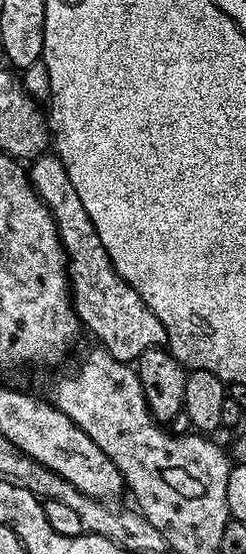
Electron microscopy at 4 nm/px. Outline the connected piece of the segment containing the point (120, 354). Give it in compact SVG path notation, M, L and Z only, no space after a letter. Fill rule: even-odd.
M43 154L29 165L28 175L32 186L48 206L58 227L60 242L64 246L68 261L70 298L74 302L74 313L78 315L79 325L85 331L87 328L98 339L95 341L105 348L107 354L117 360L134 362L140 354L144 354L144 350L163 347L166 343L166 331L160 318L156 318L156 314L148 310L144 298L140 298L140 294L136 294L136 290L132 290L132 286L128 286L128 282L120 278L117 268L112 266L108 250L104 250L104 242L100 242L100 234L96 234L96 226L92 226L92 218L88 218L88 210L84 210L84 205L80 203L80 197L76 195L76 190L72 186L72 178L68 178L64 170L64 162L60 162L56 154Z

